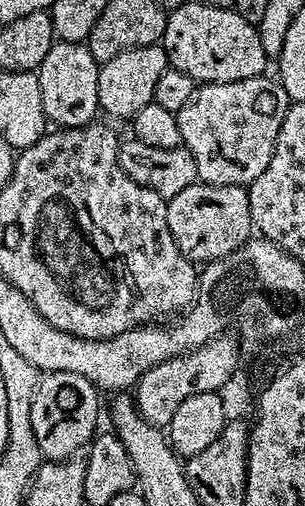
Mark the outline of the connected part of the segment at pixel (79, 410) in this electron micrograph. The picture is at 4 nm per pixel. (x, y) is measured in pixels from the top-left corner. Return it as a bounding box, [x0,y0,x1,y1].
[30,372,100,461]

